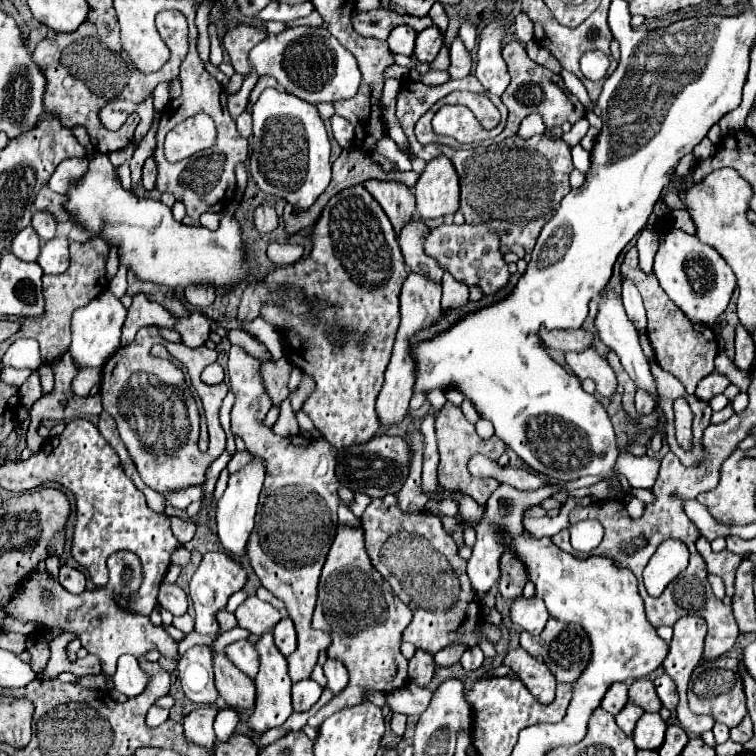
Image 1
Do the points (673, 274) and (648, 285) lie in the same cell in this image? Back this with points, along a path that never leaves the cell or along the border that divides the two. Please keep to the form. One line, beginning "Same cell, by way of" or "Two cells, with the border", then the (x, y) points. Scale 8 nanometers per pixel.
Two cells, with the border (652, 272), (657, 276), (668, 298), (683, 312), (687, 319), (690, 319), (693, 323), (712, 327)

